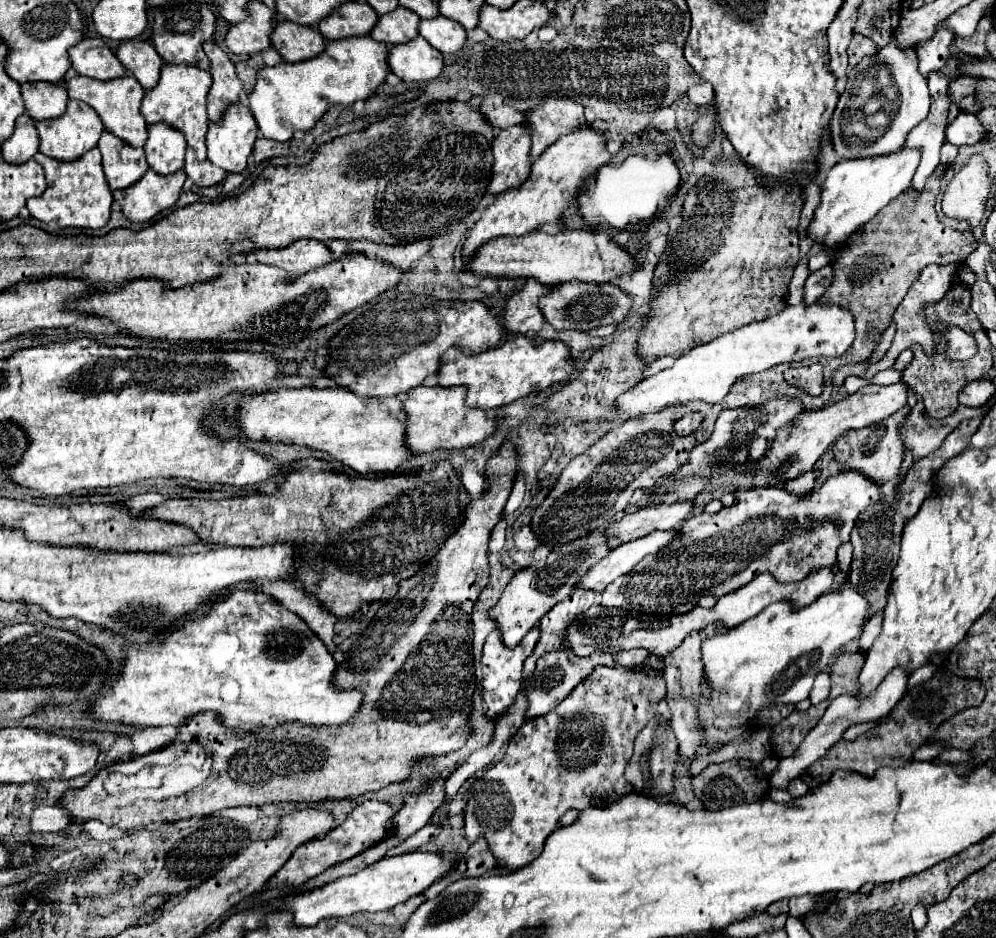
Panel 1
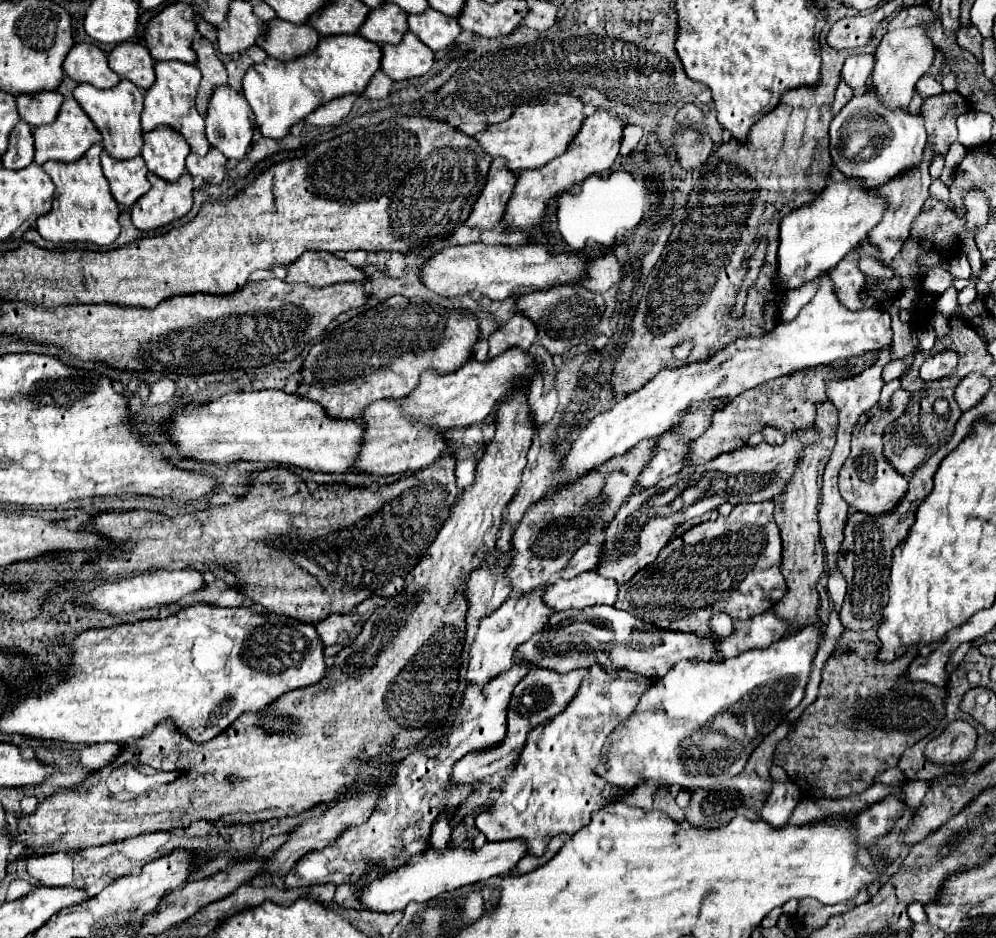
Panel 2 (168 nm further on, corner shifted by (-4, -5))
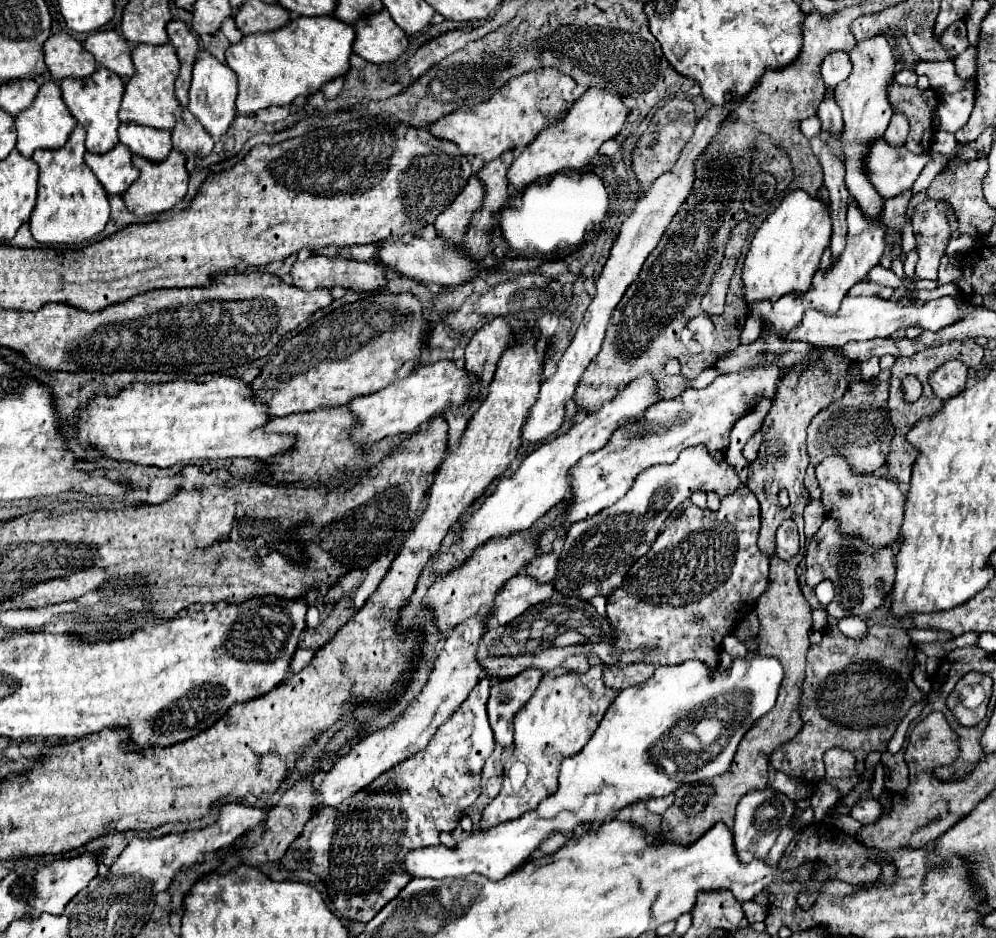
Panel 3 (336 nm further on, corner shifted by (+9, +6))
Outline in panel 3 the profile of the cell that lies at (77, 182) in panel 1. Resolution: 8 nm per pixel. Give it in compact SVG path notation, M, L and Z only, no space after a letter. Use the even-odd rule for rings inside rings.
M77 125L59 149L37 149L33 161L39 165L37 203L29 219L35 241L43 245L77 245L99 235L109 221L109 201L103 185L83 161L85 129Z

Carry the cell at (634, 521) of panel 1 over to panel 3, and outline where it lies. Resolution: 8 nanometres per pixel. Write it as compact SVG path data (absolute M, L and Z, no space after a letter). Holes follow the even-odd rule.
M547 553L547 555L535 557L525 567L525 573L529 577L533 577L541 585L549 583L555 577L555 571L557 571L557 555L555 553Z

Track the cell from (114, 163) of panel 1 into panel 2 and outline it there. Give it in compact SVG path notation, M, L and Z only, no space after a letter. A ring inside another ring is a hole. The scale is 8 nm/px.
M102 152L102 170L106 180L110 182L110 192L114 200L124 208L130 208L140 196L150 190L150 182L146 178L148 168L142 156L118 160L108 152Z

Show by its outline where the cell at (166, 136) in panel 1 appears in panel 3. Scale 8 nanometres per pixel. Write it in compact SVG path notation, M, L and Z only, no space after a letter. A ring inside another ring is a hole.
M121 123L119 141L129 149L133 149L135 155L141 155L151 161L163 161L173 149L171 131L145 127L137 123Z

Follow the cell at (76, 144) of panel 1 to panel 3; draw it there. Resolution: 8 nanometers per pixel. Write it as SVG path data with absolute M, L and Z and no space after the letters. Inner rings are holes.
M49 81L45 83L35 101L25 109L21 111L17 117L15 117L15 127L17 127L17 149L21 151L23 157L31 157L35 149L59 149L67 137L71 135L71 129L77 125L77 121L73 119L73 115L69 113L63 97L61 97L61 89L57 83Z

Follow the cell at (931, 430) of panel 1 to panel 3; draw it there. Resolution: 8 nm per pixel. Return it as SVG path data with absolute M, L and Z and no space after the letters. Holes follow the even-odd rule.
M857 381L849 385L847 393L841 399L833 401L831 405L827 405L827 409L823 409L823 413L817 413L811 419L811 425L807 427L809 467L805 473L805 487L811 499L821 499L821 489L815 481L815 465L829 455L841 455L843 459L847 459L847 463L851 463L853 473L861 475L869 475L885 463L891 443L891 433L887 433L887 395L889 381Z

